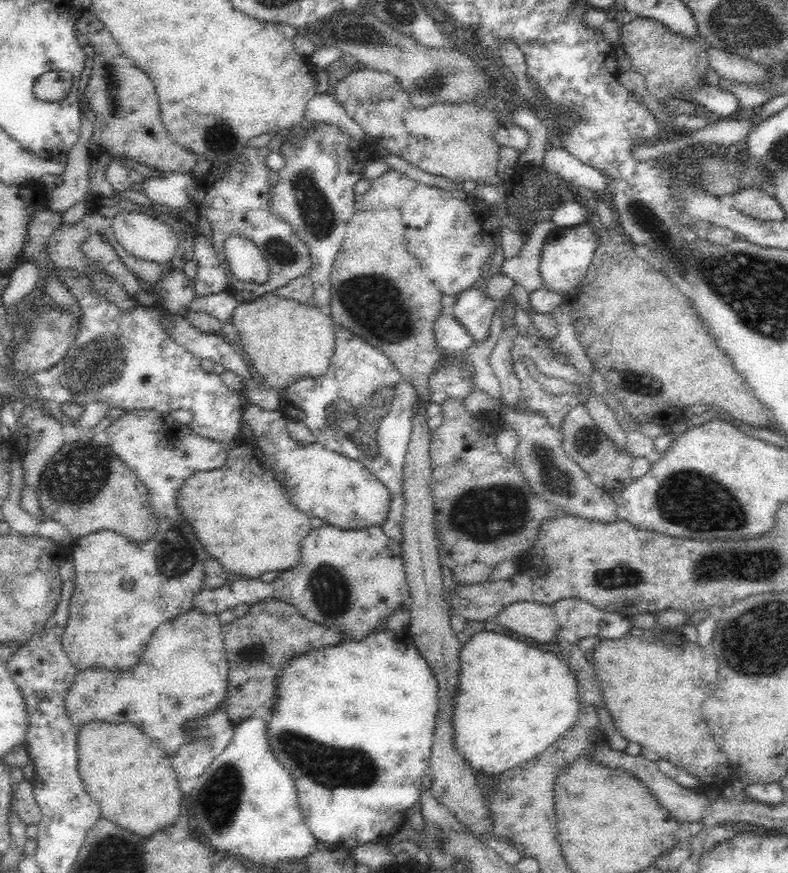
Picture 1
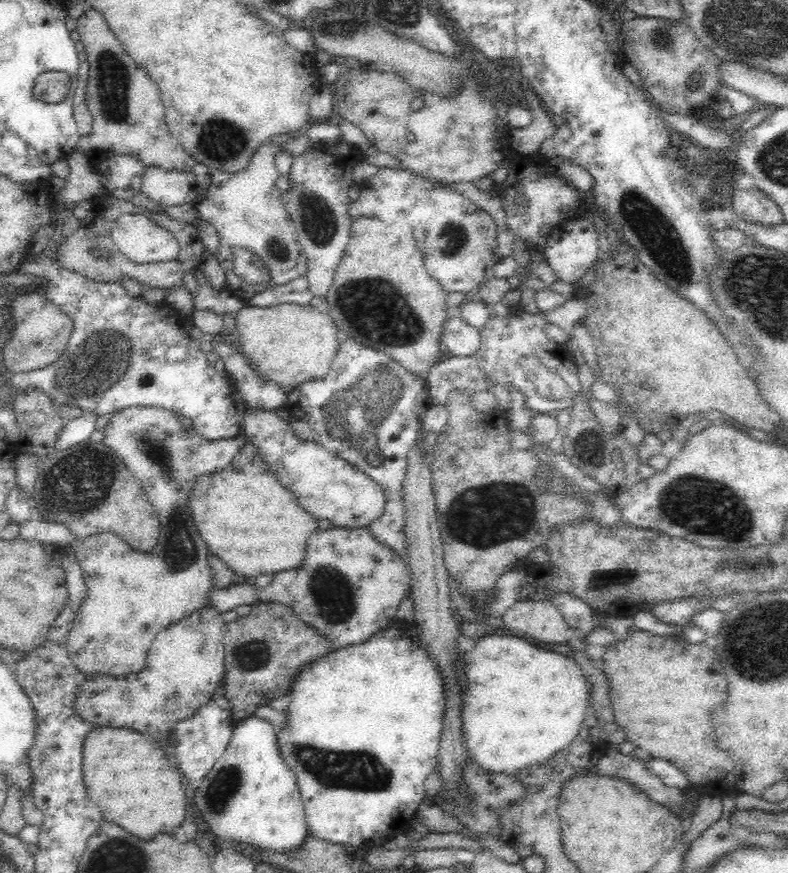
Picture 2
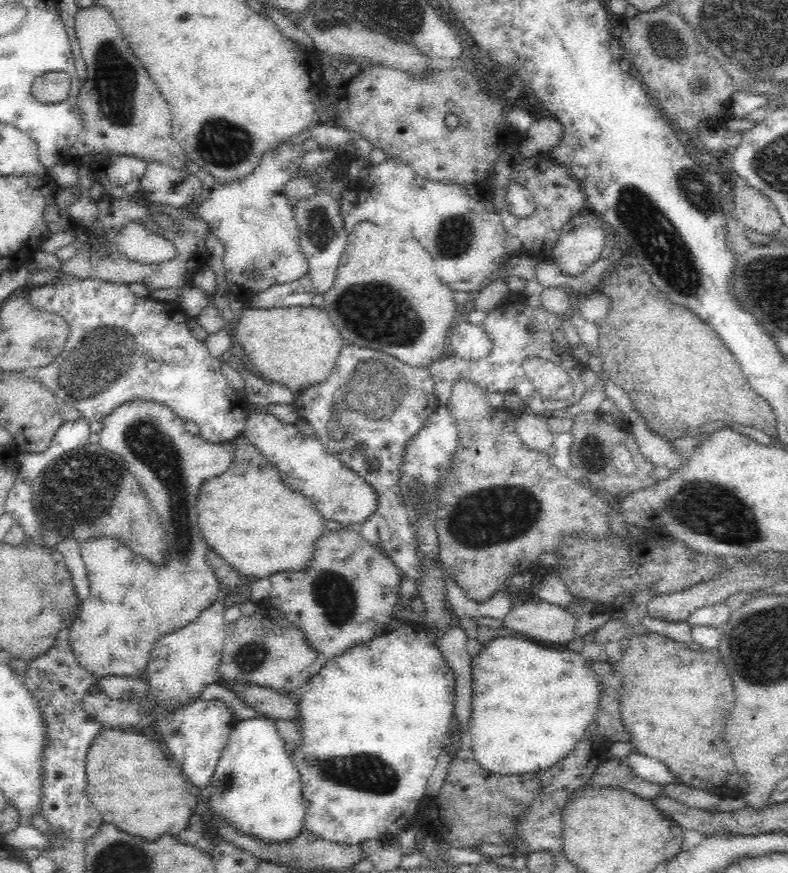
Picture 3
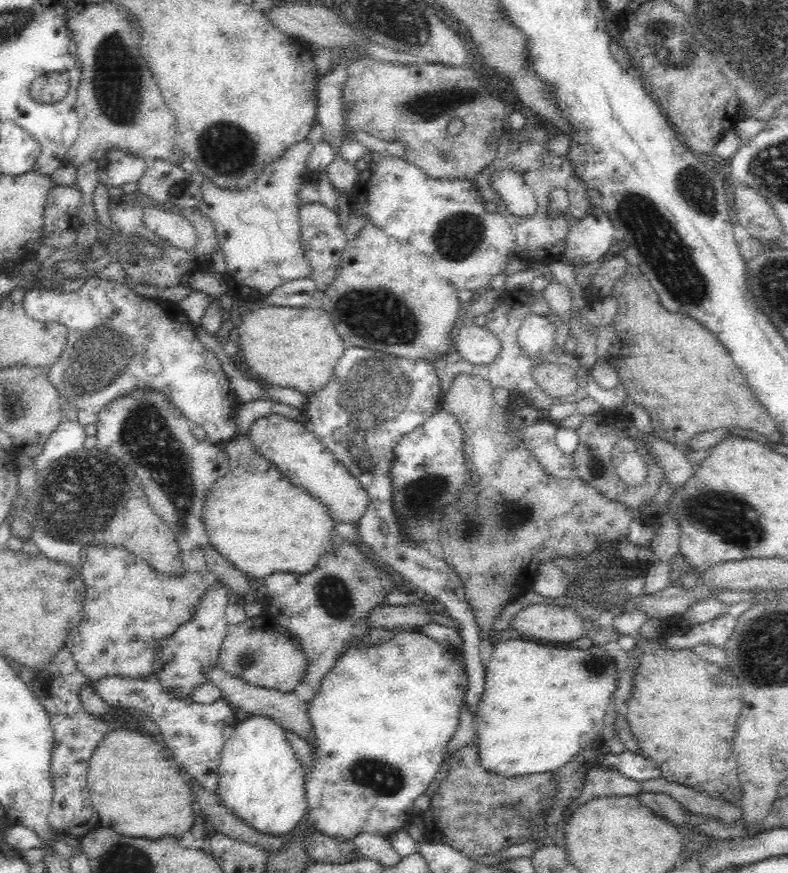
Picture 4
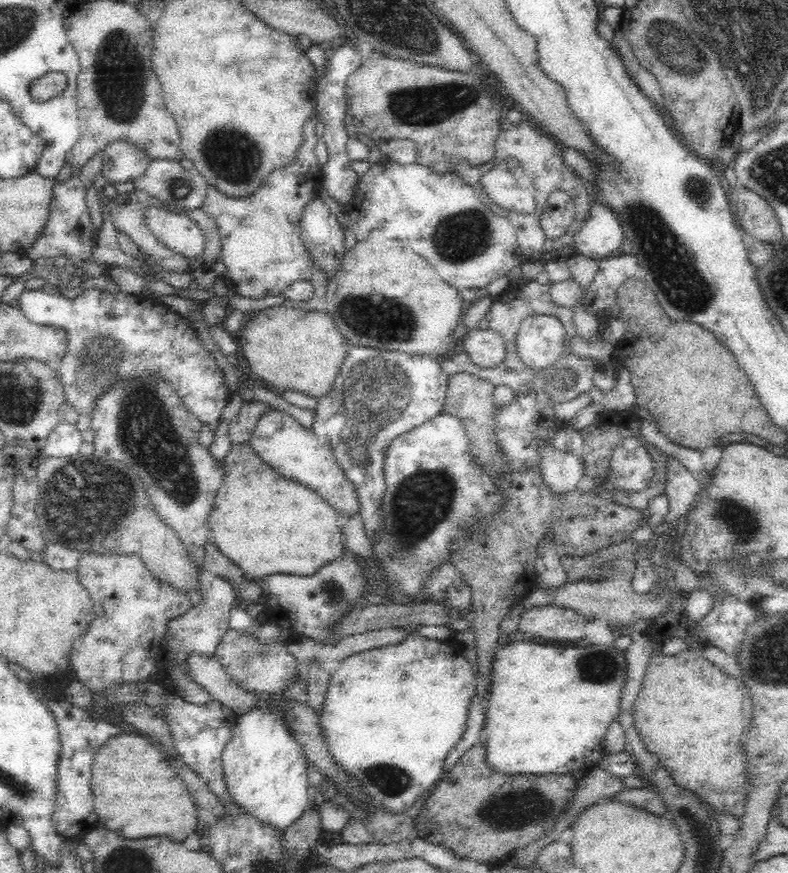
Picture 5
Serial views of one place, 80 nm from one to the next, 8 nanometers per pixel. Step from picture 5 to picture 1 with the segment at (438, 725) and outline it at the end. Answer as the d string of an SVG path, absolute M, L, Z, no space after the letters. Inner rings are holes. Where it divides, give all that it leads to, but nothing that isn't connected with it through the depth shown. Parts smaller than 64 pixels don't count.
M387 628L378 634L372 632L359 641L343 640L334 646L308 651L304 655L294 655L287 660L275 678L277 704L267 724L268 744L280 764L283 764L294 777L297 799L306 825L310 828L315 840L330 845L340 844L351 847L362 846L370 842L384 842L396 834L398 829L407 822L408 810L419 802L423 789L422 780L428 776L427 772L431 764L430 755L436 715L439 711L439 684L428 661L424 660L410 636L411 634L406 630L394 632Z

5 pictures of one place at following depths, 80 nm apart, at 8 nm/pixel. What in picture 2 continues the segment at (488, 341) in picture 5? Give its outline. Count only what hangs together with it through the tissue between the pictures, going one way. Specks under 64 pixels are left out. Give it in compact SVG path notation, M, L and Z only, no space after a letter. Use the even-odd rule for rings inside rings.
M450 302L448 318L443 324L440 343L453 356L472 358L482 348L481 331L461 319L460 306Z

